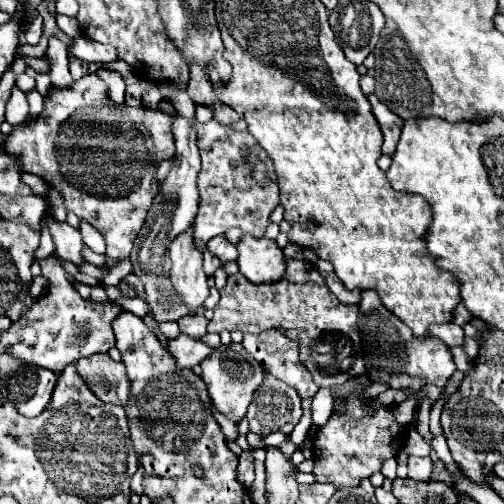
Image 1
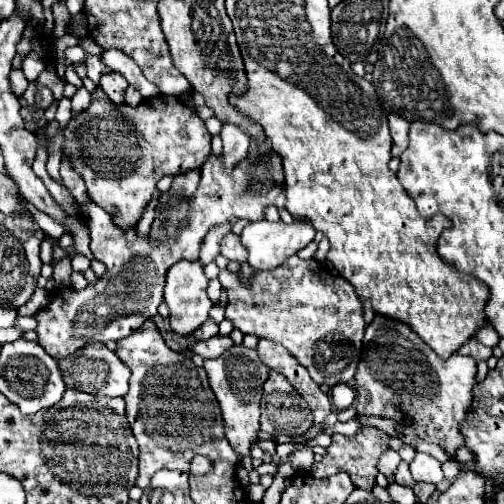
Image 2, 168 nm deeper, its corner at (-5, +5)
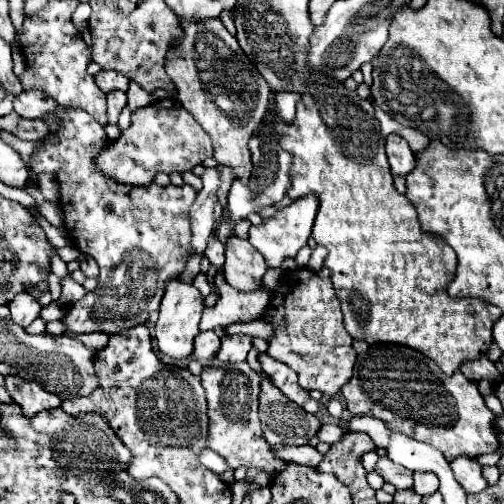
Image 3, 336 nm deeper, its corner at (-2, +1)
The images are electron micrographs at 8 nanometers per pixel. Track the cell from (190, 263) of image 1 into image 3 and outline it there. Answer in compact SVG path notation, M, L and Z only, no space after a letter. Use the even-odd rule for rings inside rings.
M177 278L167 282L167 290L159 306L159 320L155 322L155 340L161 354L175 360L191 356L193 340L199 334L199 320L201 320L203 308L205 308L203 296L193 284L183 284Z

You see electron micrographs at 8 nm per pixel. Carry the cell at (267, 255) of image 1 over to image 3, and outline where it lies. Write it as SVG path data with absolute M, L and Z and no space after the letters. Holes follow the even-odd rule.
M309 194L299 200L293 200L285 208L279 208L271 218L265 218L263 224L249 228L249 242L263 254L269 268L281 268L281 262L287 256L295 256L307 244L317 210L319 210L319 198L315 194Z

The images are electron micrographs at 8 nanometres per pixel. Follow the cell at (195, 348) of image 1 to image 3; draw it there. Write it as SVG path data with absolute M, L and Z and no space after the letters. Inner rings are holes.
M227 336L221 340L221 350L217 354L219 362L243 362L253 346L251 336Z

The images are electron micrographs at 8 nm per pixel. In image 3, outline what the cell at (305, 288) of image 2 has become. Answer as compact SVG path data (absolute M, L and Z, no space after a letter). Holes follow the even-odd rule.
M309 268L289 272L289 288L285 284L277 286L263 316L275 328L275 336L269 340L269 356L291 366L299 374L305 390L321 390L333 396L349 382L357 352L353 348L353 338L343 326L339 300L335 298L335 288L329 278L319 278Z

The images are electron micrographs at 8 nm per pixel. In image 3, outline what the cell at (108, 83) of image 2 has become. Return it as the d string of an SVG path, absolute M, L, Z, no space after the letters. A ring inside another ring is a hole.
M113 90L107 94L107 114L109 114L109 124L117 124L117 118L121 110L127 104L127 96L121 90Z

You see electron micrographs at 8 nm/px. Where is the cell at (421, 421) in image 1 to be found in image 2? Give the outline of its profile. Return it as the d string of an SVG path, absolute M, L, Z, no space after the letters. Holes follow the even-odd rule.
M449 457L448 461L442 464L442 470L444 473L444 479L452 484L457 475L459 474L459 467L454 458Z

